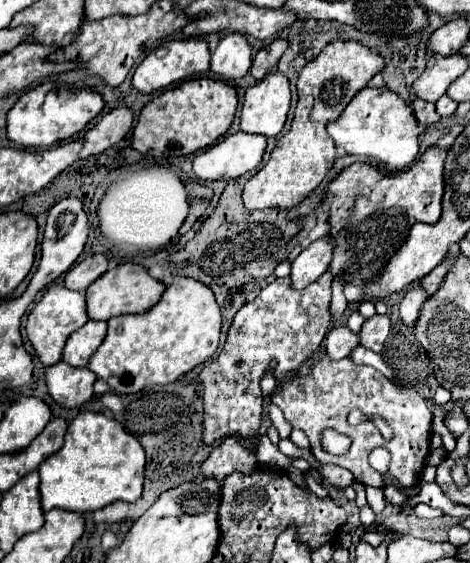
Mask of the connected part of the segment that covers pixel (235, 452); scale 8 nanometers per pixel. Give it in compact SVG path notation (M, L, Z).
M227 437L205 459L201 473L205 477L215 477L217 481L223 481L225 477L229 477L235 471L253 473L257 467L259 467L259 463L257 463L255 453L251 449L243 447L243 443L237 437Z

